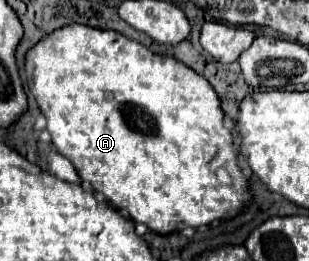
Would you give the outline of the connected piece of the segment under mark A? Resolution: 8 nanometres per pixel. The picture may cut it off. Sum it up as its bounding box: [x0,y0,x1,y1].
[26,24,250,234]

